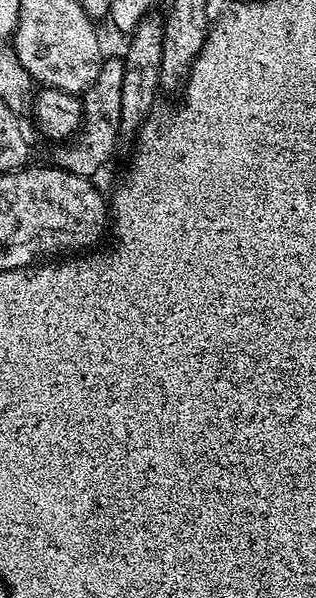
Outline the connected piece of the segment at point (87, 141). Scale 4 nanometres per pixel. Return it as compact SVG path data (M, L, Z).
M106 57L98 68L95 80L81 98L81 128L72 144L65 144L55 158L56 165L78 174L80 178L92 179L109 162L113 145L118 145L120 124L120 92L123 91L124 64L120 57Z

